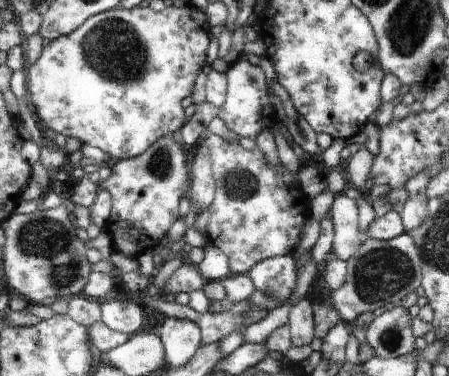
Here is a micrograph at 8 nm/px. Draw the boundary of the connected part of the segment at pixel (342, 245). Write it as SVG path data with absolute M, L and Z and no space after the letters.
M338 194L328 213L334 225L331 254L344 262L356 254L356 250L366 242L367 235L358 228L358 208L353 198Z

